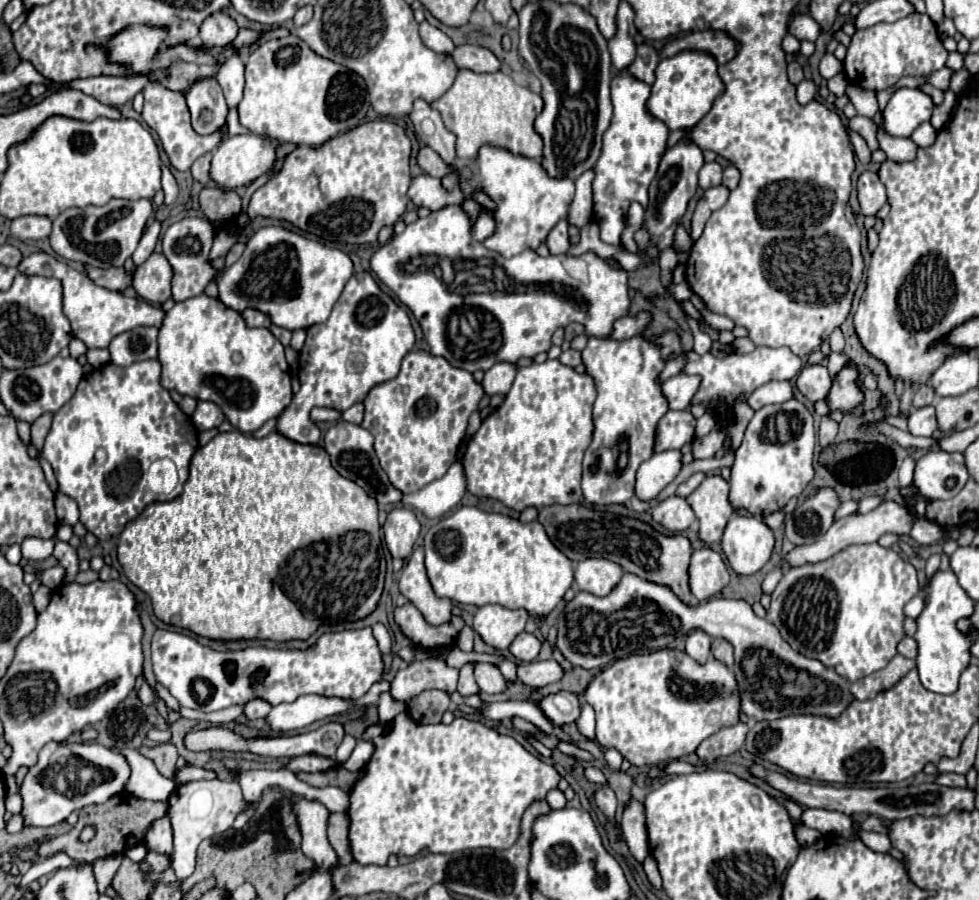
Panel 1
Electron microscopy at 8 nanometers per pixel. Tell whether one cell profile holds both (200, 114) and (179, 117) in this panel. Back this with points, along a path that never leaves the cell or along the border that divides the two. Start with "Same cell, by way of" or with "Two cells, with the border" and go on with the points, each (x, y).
Two cells, with the border (186, 97), (186, 104), (190, 111), (191, 125), (195, 133), (205, 136), (216, 133), (218, 130), (224, 131)

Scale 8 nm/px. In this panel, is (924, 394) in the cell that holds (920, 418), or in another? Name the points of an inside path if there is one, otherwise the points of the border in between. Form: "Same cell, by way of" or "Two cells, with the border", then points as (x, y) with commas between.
Two cells, with the border (912, 408), (921, 408), (926, 407), (927, 405), (935, 404)

